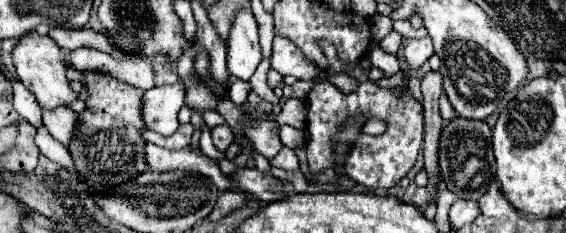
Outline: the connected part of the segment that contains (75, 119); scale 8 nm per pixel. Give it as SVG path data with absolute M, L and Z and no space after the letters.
M57 108L55 112L43 110L43 124L51 136L63 146L71 146L73 136L79 130L79 116L69 108Z

